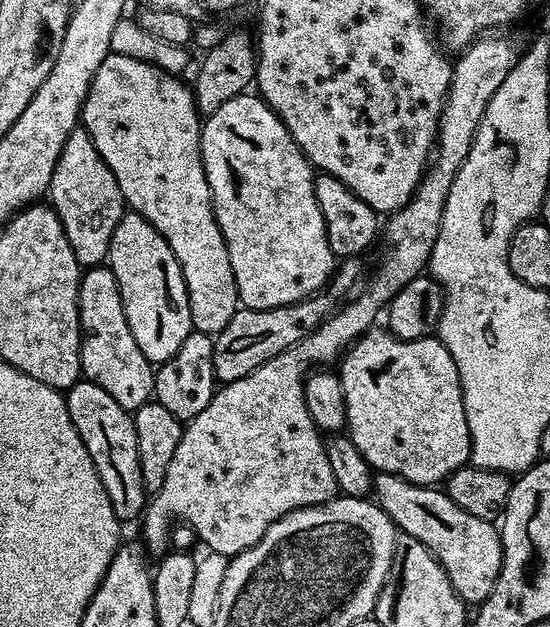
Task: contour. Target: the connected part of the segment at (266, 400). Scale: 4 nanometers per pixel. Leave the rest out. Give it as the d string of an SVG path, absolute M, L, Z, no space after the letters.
M498 31L493 35L483 35L457 54L458 61L456 57L453 62L454 74L440 115L438 140L432 160L412 199L385 218L382 254L378 257L378 266L375 267L370 282L369 277L365 282L366 290L364 285L361 291L339 304L304 339L280 355L268 359L268 363L256 367L256 371L235 381L225 382L208 405L185 422L180 444L172 454L172 463L168 463L168 475L164 475L164 487L160 487L160 491L149 498L140 518L140 541L147 554L165 554L170 544L170 530L176 523L181 523L192 527L199 542L203 546L206 544L205 548L209 552L219 553L229 559L259 543L264 537L264 531L268 531L268 527L282 516L297 509L324 505L334 500L339 487L332 475L331 464L328 463L323 434L312 423L312 415L308 415L308 407L304 403L306 378L315 367L329 366L329 361L337 362L358 338L375 328L377 321L374 320L383 316L392 298L408 283L412 283L412 279L423 276L424 270L429 266L432 247L442 230L442 212L444 203L448 203L448 191L452 191L452 183L460 167L464 167L468 151L472 151L480 119L484 119L484 111L488 103L492 103L492 95L496 95L500 83L504 83L508 71L512 71L512 67L516 67L522 57L524 41L518 37L509 37L506 33L509 32Z

